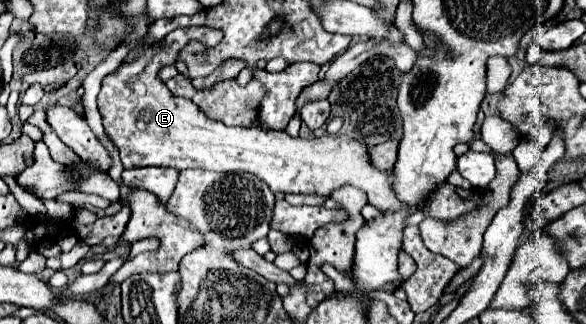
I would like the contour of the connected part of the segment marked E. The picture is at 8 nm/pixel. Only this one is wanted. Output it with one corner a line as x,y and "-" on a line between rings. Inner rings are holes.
209,27
179,28
166,37
166,42
143,50
139,60
123,64
113,74
103,78
97,106
103,116
105,134
119,150
119,158
125,168
171,166
177,170
203,168
223,174
249,172
267,182
273,192
283,194
295,192
329,196
343,184
355,184
367,192
369,204
375,208
383,212
387,208
399,208
399,202
391,192
391,172
371,168
371,162
367,160
367,146
359,144
359,140
345,136
301,140
279,130
265,132
259,128
231,128
215,120
207,120
189,100
171,96
165,82
157,76
159,70
175,64
179,52
191,40
205,44
205,48
214,48
223,36
222,30

